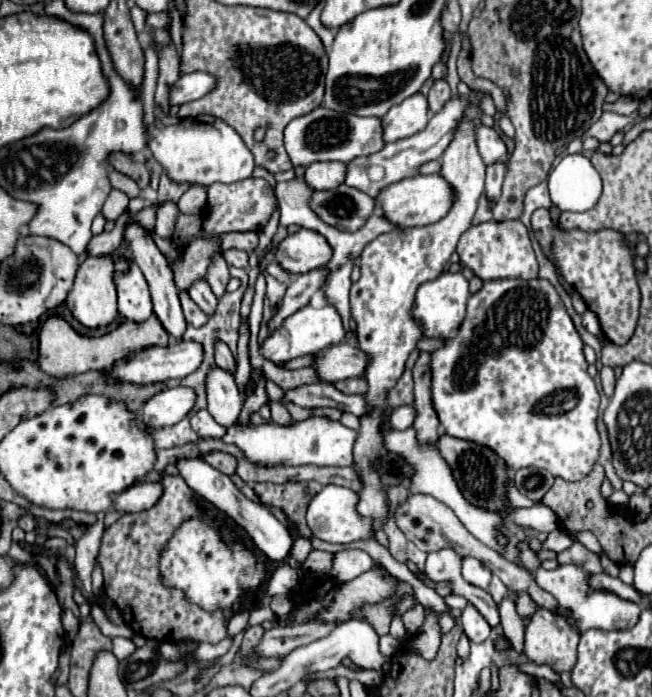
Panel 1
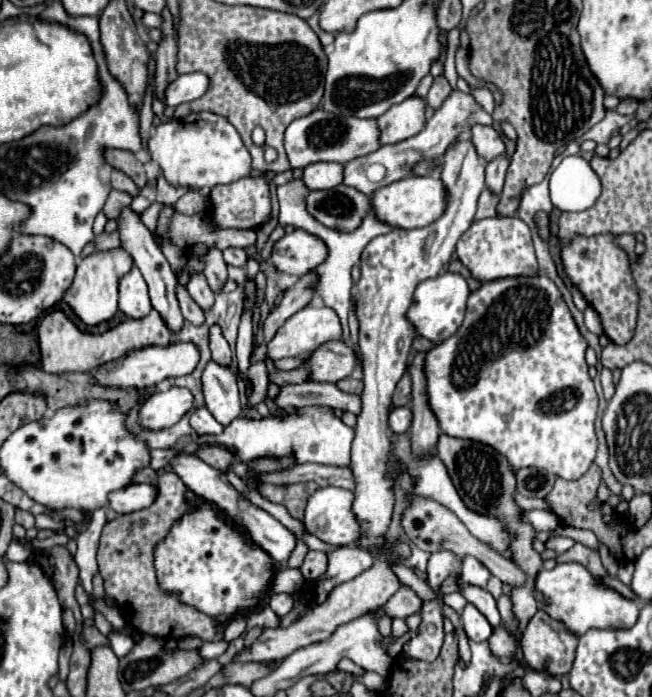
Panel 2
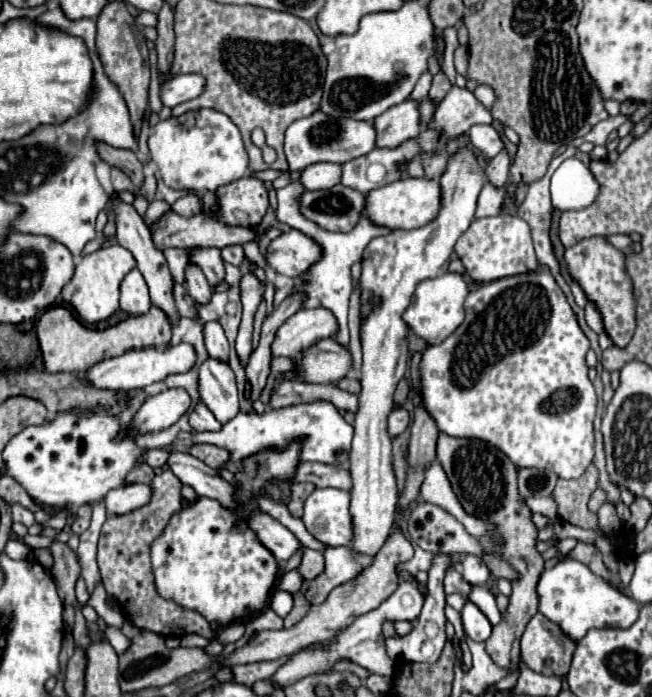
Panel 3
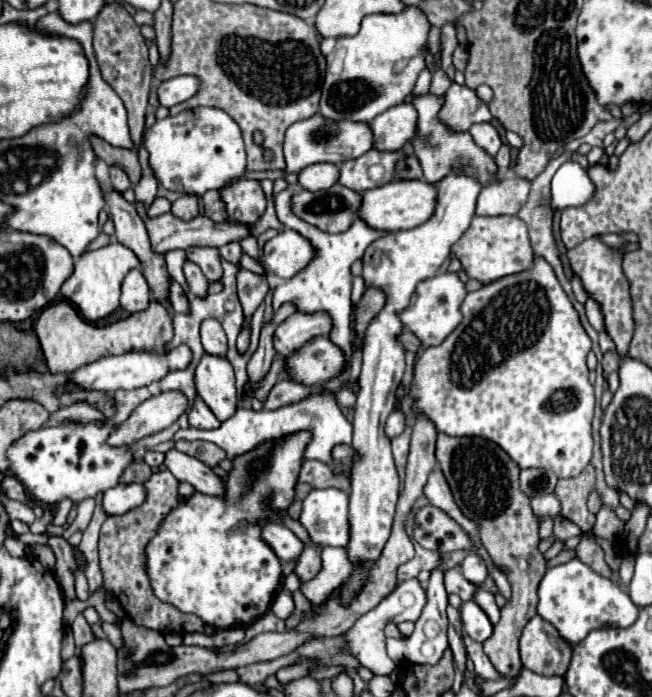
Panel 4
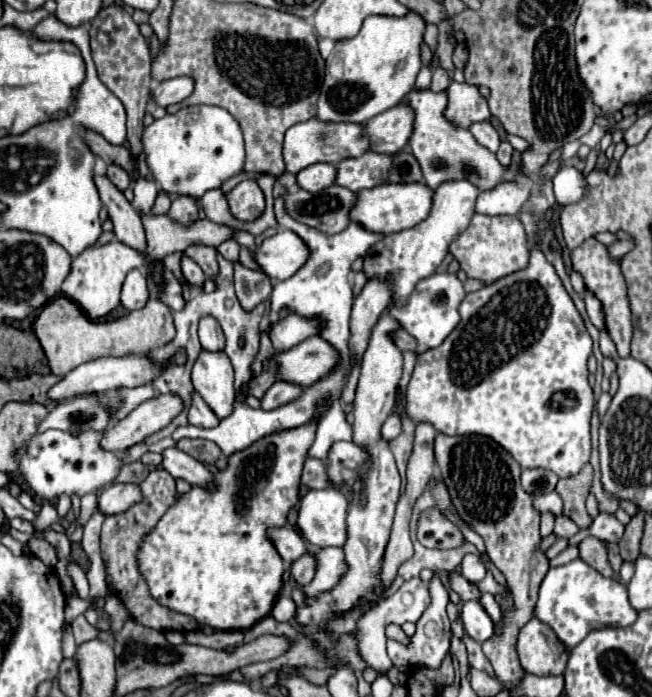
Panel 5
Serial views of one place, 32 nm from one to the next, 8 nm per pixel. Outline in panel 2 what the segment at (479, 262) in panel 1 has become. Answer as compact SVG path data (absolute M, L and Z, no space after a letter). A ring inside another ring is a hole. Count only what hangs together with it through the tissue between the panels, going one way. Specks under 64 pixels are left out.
M488 218L474 222L458 240L456 254L460 262L472 272L480 282L510 278L510 276L536 276L538 262L532 246L530 228L520 218Z

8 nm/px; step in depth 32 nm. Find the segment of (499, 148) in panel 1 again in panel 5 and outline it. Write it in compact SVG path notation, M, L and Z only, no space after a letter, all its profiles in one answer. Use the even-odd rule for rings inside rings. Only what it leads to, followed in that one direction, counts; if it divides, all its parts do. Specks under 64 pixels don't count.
M480 122L480 124L472 124L470 128L472 136L476 138L476 142L484 148L488 148L490 152L498 152L498 146L500 146L500 138L498 138L498 132L494 130L494 126L490 122Z

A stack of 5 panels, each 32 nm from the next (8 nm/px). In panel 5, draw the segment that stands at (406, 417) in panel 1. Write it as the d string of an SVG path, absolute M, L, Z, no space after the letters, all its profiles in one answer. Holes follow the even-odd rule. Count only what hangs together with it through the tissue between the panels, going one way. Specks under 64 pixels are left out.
M394 412L394 414L390 414L388 420L384 422L384 426L382 426L382 436L384 436L384 440L392 440L392 438L396 438L400 432L402 432L402 416L400 416L398 412Z

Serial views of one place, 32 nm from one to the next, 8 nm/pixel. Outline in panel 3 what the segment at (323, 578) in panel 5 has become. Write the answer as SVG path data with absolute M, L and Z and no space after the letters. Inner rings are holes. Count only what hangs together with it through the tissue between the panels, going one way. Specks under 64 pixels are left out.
M348 546L326 548L324 558L326 558L326 568L314 580L312 594L304 594L304 598L310 604L322 604L328 598L328 592L332 592L332 588L356 578L362 570L366 570L372 564L372 556L354 552Z

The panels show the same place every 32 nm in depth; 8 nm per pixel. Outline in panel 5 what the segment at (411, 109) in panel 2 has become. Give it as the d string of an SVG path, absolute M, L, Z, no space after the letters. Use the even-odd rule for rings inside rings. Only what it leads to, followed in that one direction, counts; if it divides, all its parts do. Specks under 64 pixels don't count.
M404 102L374 116L372 120L366 122L370 150L380 154L400 152L412 136L412 124L414 124L414 110Z

